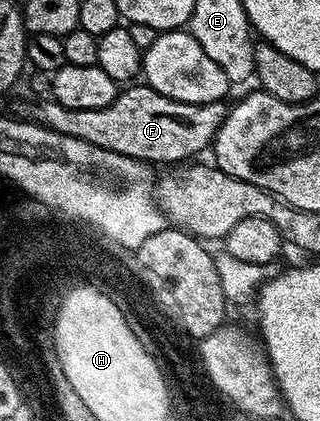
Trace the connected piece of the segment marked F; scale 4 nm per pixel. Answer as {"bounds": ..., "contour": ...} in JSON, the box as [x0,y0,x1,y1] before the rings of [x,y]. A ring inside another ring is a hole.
{"bounds":[29,84,227,164],"contour":[[[130,84],[119,93],[112,104],[108,104],[104,108],[80,108],[77,110],[65,107],[59,102],[47,100],[47,102],[36,103],[31,108],[31,116],[29,117],[35,123],[41,124],[57,135],[78,137],[101,149],[122,153],[124,156],[134,157],[142,162],[182,164],[186,162],[185,158],[200,153],[205,146],[207,149],[213,143],[214,138],[218,135],[218,129],[222,126],[222,121],[226,119],[227,109],[225,101],[192,104],[191,102],[172,100],[145,84]]]}

